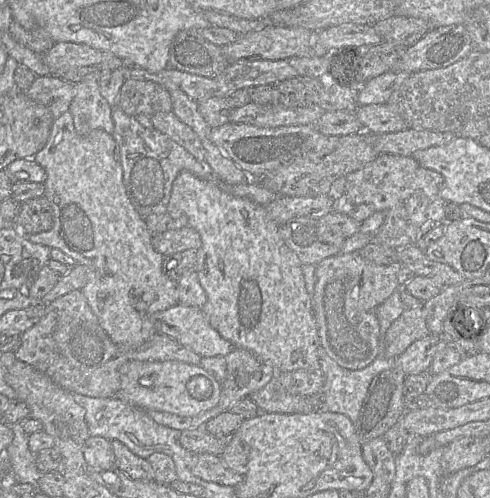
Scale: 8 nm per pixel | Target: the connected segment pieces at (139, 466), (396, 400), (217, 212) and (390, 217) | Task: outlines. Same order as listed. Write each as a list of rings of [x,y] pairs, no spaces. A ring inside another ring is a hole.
[[[112,440],[110,443],[115,456],[116,469],[133,480],[154,481],[155,473],[147,459],[135,455],[118,440]]]
[[[395,367],[372,379],[355,422],[356,434],[362,445],[383,437],[403,417],[405,379],[404,372]]]
[[[182,171],[173,182],[167,212],[172,218],[185,220],[187,226],[195,229],[200,234],[201,247],[198,249],[196,272],[199,281],[207,294],[207,302],[203,307],[203,311],[210,325],[216,329],[223,338],[230,341],[234,348],[250,351],[263,364],[270,366],[275,372],[294,372],[299,369],[320,369],[319,346],[321,346],[321,344],[312,308],[312,298],[306,290],[302,263],[295,252],[292,251],[281,238],[279,234],[279,225],[269,218],[265,206],[244,197],[233,196],[223,190],[215,180],[203,179],[193,175],[191,172]]]
[[[380,154],[366,166],[346,175],[344,194],[354,205],[369,204],[374,207],[375,211],[385,214],[383,224],[375,233],[372,242],[400,249],[415,245],[426,230],[435,224],[444,222],[446,201],[440,196],[443,182],[444,178],[440,173],[424,168],[411,156]]]

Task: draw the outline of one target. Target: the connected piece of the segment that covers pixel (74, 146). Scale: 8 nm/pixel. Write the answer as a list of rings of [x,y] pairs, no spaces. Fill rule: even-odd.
[[[69,111],[63,113],[58,118],[54,119],[50,128],[50,134],[45,146],[33,157],[46,172],[46,179],[43,182],[44,196],[50,203],[53,212],[53,226],[49,231],[38,234],[25,235],[32,243],[41,244],[48,248],[58,249],[64,254],[71,257],[76,265],[84,265],[88,269],[88,281],[82,288],[81,292],[86,297],[92,311],[97,316],[102,328],[108,334],[110,339],[119,347],[123,348],[138,348],[146,343],[156,332],[153,316],[157,312],[164,311],[177,303],[179,303],[179,294],[177,290],[177,282],[169,278],[163,271],[164,256],[157,252],[152,244],[153,234],[148,229],[145,219],[138,213],[132,204],[127,194],[126,187],[123,181],[123,169],[120,162],[119,147],[114,140],[112,134],[107,133],[102,129],[91,131],[87,135],[78,135],[73,122],[73,117]]]

